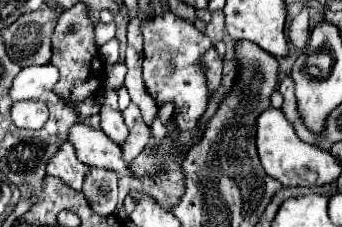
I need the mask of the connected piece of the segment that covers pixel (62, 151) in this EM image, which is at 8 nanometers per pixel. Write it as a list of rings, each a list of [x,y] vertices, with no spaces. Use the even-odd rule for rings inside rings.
[[[70,142],[60,144],[60,148],[52,154],[52,158],[46,164],[46,174],[60,178],[64,184],[68,184],[74,190],[82,190],[82,180],[86,178],[86,164],[82,164],[74,156],[74,148],[70,148]]]

